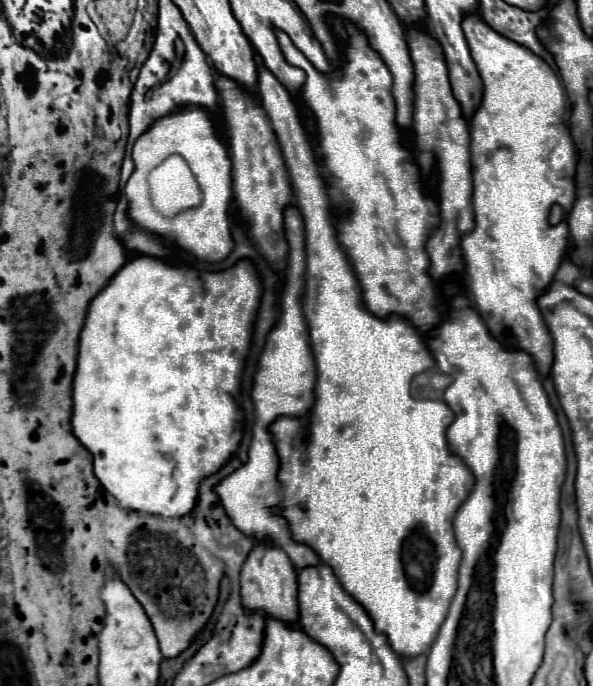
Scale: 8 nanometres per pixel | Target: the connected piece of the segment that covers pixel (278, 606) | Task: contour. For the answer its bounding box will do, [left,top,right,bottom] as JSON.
[241,541,297,621]

